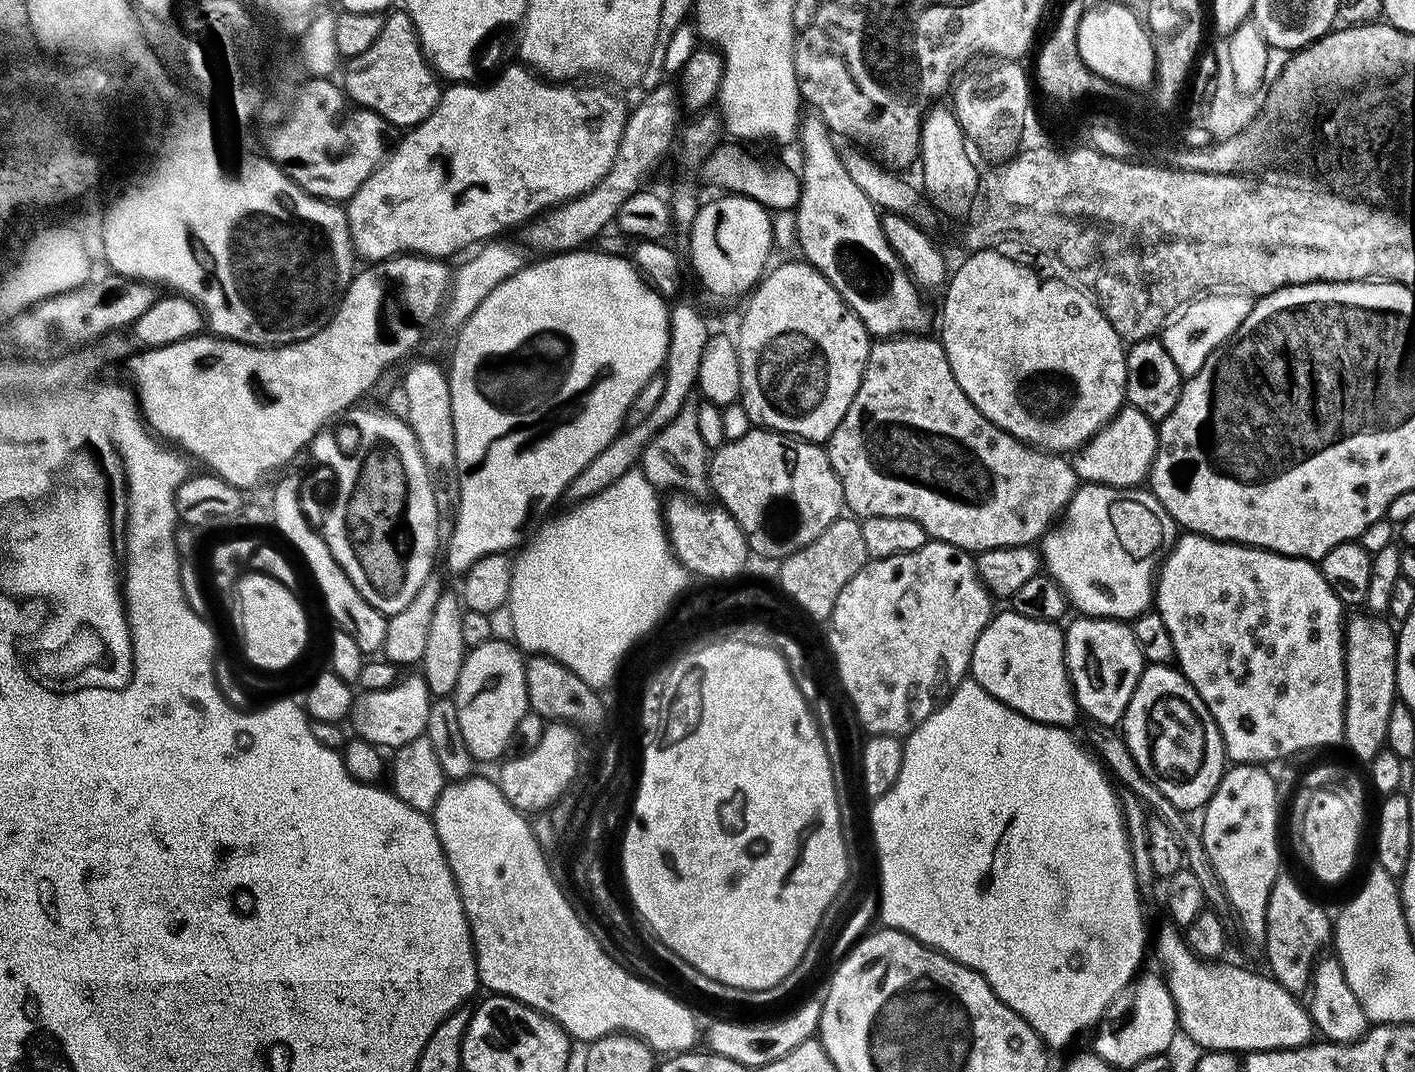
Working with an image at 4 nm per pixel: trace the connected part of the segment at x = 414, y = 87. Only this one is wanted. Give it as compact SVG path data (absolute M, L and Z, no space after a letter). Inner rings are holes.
M389 11L384 16L382 34L374 38L370 50L362 50L362 54L351 57L347 64L342 87L349 101L378 113L389 125L397 124L400 130L413 128L431 114L434 106L438 106L441 81L424 55L416 23L406 11Z

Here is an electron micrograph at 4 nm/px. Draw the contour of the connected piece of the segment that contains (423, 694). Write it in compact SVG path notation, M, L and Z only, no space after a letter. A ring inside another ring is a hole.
M420 674L408 676L405 680L404 677L397 679L395 684L382 690L361 691L352 702L351 731L359 739L370 742L381 750L395 750L406 746L408 742L427 733L433 699L428 693L423 675Z

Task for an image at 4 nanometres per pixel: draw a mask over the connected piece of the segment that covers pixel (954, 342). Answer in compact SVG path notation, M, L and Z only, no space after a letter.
M976 250L968 254L968 257L957 266L956 273L953 276L951 273L943 292L944 309L941 310L940 316L938 312L938 328L940 324L938 339L941 346L946 350L946 358L950 362L950 370L954 374L958 386L966 394L966 398L970 398L970 402L974 402L976 409L987 420L994 422L994 426L998 426L1004 432L1009 432L1015 440L1020 440L1021 443L1033 448L1039 448L1041 452L1072 454L1084 445L1098 429L1110 423L1117 412L1125 407L1125 341L1120 339L1120 336L1114 330L1114 326L1110 326L1110 322L1104 317L1095 300L1081 292L1080 289L1069 288L1068 285L1055 278L1041 279L1027 263L1021 262L1019 259L1003 256L1000 252L991 250Z

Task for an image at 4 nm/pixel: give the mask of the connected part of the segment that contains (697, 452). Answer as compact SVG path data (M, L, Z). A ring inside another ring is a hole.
M685 406L676 418L646 446L638 463L652 487L664 494L687 494L700 498L709 491L708 461L710 449L702 442L698 431L698 414L695 407Z

